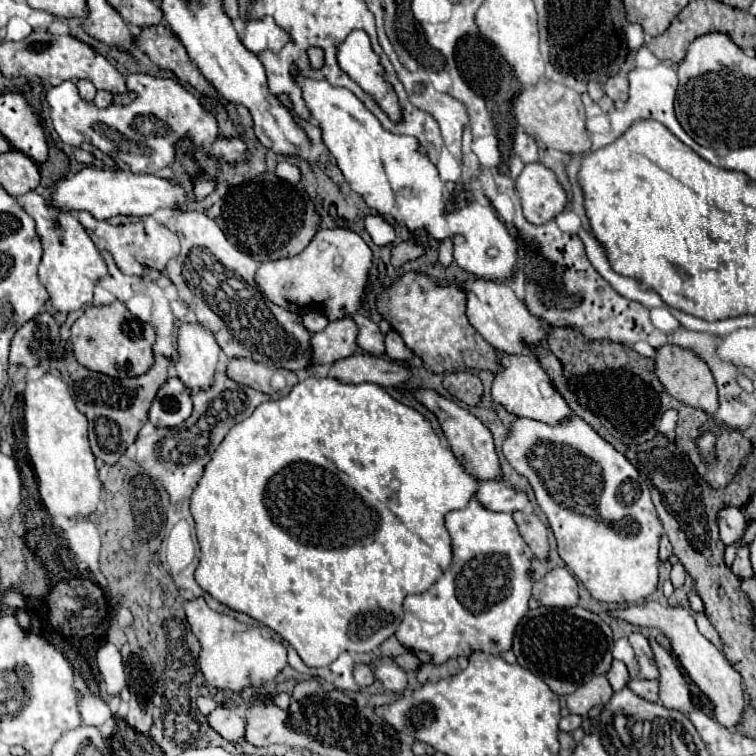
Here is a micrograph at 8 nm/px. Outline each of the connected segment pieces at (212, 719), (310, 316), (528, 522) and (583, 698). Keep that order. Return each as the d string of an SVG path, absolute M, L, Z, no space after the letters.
M216 707L208 715L208 725L230 743L238 743L244 737L244 717L232 709Z
M310 311L310 313L304 313L304 315L302 315L302 325L304 325L310 333L316 333L316 331L320 331L320 329L324 329L324 327L328 325L328 319L326 319L322 313Z
M516 511L512 515L514 515L514 521L516 521L518 529L520 529L522 539L530 545L532 553L540 561L548 563L548 557L550 555L548 555L548 535L546 535L544 523L536 515L524 515L522 511Z
M600 675L600 677L594 677L592 681L584 683L582 687L578 687L574 693L570 693L566 697L566 707L570 713L584 717L592 707L604 705L604 701L608 701L610 695L612 695L612 687L610 687L608 679L604 675Z

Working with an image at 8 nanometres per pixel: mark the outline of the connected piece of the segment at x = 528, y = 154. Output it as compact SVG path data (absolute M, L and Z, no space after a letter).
M526 133L516 135L512 151L522 159L522 163L534 163L534 161L538 161L538 155L540 155L536 141L532 141L532 137L528 137Z

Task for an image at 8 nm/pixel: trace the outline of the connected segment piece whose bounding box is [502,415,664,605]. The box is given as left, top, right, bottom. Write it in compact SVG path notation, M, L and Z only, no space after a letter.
M570 415L556 425L516 417L502 445L508 463L524 475L558 541L566 567L604 603L646 599L658 585L658 541L664 533L646 481L634 465L584 419Z

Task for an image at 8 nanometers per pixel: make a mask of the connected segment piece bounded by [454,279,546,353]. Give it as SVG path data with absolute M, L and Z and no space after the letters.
M468 279L454 281L466 293L466 317L470 325L498 351L502 353L524 353L526 347L522 341L540 345L546 333L546 325L528 313L524 303L514 295L514 291L506 283L484 281L484 279Z

